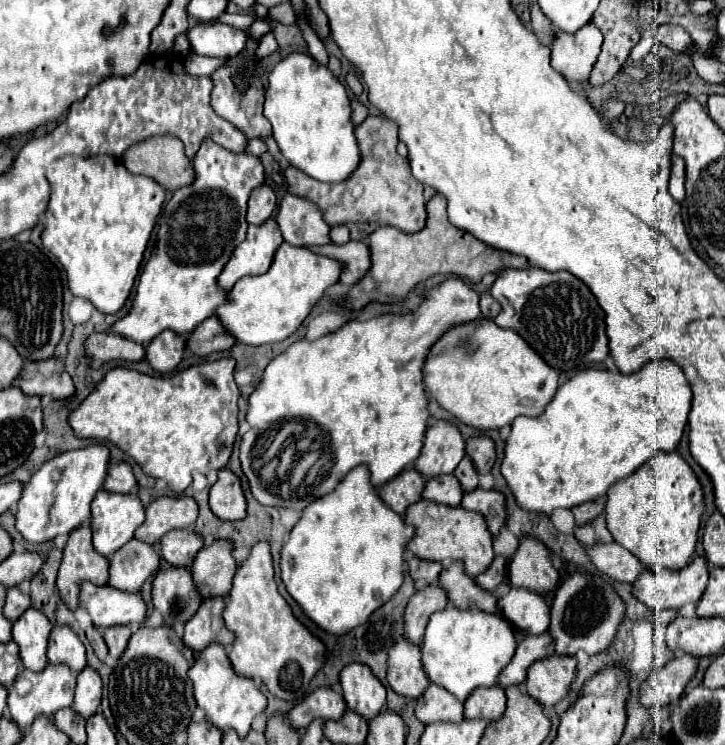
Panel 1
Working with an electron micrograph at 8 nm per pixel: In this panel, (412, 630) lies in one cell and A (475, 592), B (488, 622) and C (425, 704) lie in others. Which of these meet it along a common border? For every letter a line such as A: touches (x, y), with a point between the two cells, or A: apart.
A: touches (443, 591)
B: touches (427, 621)
C: apart

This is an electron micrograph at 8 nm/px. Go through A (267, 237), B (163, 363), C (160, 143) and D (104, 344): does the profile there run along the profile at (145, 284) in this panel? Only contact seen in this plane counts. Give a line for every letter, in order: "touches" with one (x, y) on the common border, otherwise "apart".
A: touches (228, 260)
B: touches (164, 331)
C: touches (193, 177)
D: touches (126, 338)

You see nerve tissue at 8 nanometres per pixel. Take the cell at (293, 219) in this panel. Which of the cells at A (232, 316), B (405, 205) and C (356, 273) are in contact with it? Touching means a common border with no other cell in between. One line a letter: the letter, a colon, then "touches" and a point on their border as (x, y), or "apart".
A: touches (293, 245)
B: touches (314, 203)
C: touches (318, 245)

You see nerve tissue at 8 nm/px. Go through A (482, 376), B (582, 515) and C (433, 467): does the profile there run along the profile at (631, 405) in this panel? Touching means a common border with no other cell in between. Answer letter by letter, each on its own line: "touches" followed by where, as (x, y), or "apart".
A: touches (538, 414)
B: touches (588, 500)
C: apart

